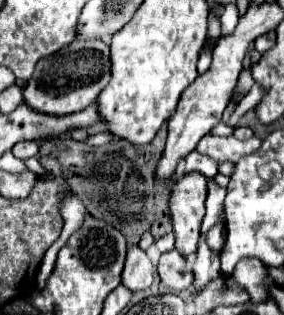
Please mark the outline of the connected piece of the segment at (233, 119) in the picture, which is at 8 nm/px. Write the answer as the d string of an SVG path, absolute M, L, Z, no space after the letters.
M254 84L252 86L252 90L240 100L240 104L238 104L238 108L236 108L236 112L230 116L230 120L226 122L228 126L236 126L236 122L238 122L238 118L240 116L244 116L248 110L252 110L260 100L262 100L262 96L264 96L264 90L258 86L258 84Z

